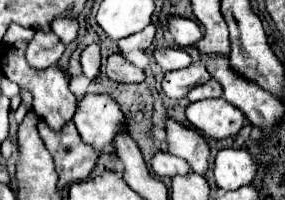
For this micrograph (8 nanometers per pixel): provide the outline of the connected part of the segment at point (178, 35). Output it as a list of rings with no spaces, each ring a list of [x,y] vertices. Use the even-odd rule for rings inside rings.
[[[175,16],[169,20],[169,30],[175,38],[177,46],[193,46],[203,38],[203,28],[195,20],[187,20],[181,16]]]

